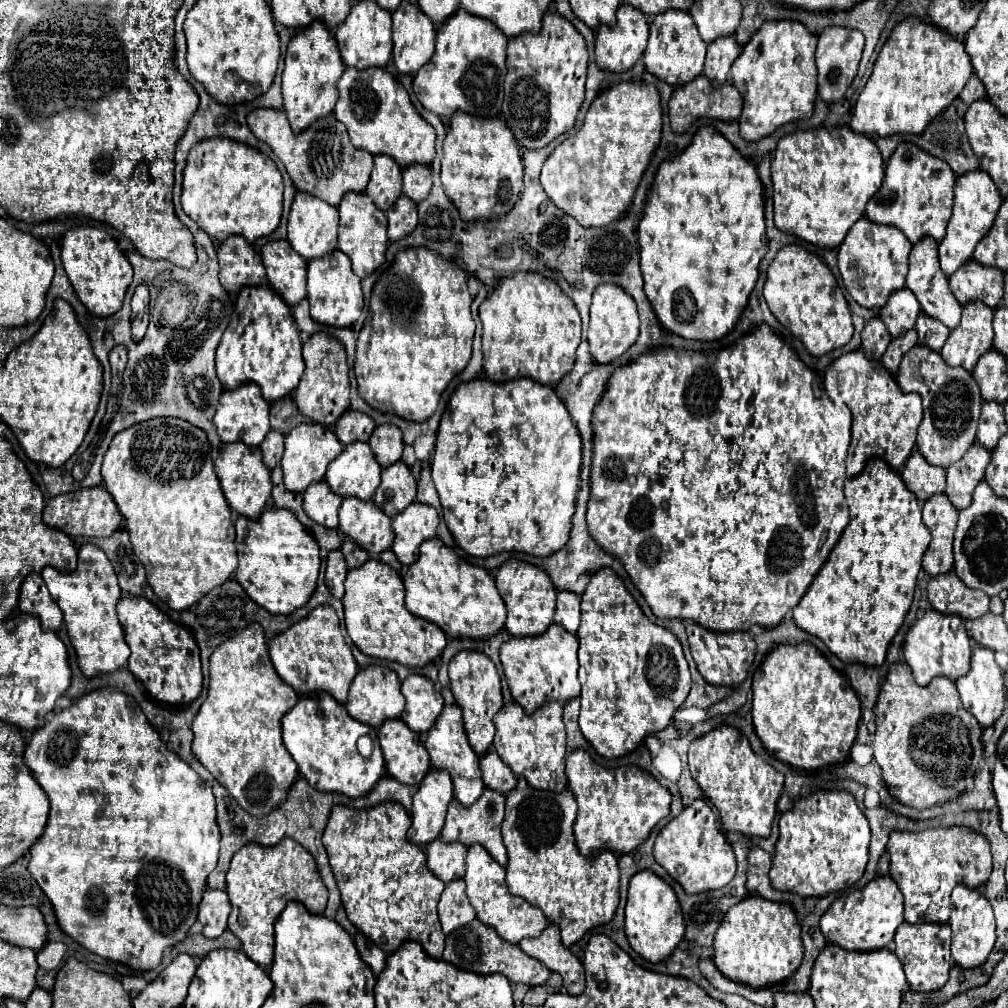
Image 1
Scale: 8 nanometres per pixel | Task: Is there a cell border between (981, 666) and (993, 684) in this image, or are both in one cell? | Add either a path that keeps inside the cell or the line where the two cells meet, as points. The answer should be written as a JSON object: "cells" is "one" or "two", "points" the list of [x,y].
{"cells":"one","points":[[983,677]]}

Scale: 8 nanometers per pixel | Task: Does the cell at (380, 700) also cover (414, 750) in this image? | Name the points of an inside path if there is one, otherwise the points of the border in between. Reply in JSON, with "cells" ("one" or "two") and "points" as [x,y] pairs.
{"cells":"two","points":[[377,731],[382,727],[382,724],[384,724],[386,720],[401,719]]}

